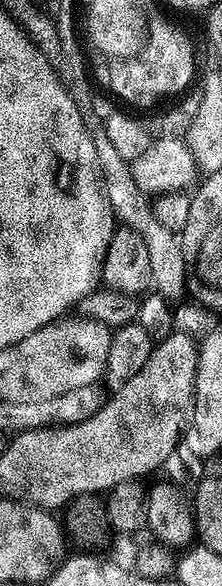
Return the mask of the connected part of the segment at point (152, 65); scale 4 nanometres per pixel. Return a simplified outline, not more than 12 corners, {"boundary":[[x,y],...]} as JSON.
{"boundary":[[148,19],[138,54],[108,63],[108,89],[129,106],[184,95],[193,42]]}

